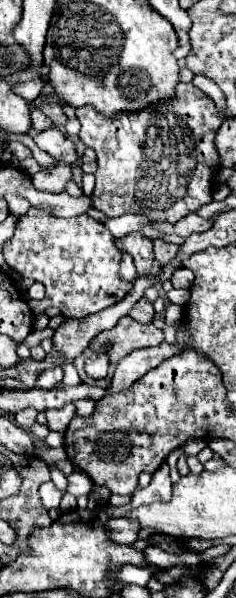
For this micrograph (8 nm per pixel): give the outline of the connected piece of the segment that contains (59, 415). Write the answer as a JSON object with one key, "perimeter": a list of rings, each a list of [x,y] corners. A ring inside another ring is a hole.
{"perimeter":[[[69,402],[69,404],[65,404],[65,406],[59,408],[59,410],[47,410],[45,416],[47,416],[47,424],[51,426],[51,430],[55,430],[55,432],[65,432],[65,428],[67,428],[69,422],[71,422],[71,418],[75,416],[75,406]]]}

